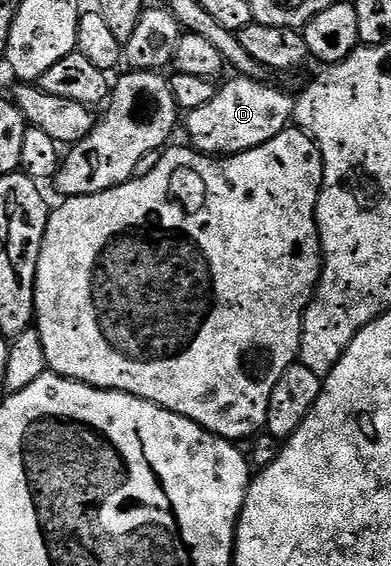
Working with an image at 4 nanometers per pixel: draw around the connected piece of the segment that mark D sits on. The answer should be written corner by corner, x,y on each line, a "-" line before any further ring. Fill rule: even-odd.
239,75
234,79
238,80
230,80
215,91
212,102
204,102
204,106
185,117
184,128
186,124
189,143
208,156
234,156
237,152
264,146
264,142
276,138
276,134
287,128
294,115
295,101
289,100
280,89
249,76

